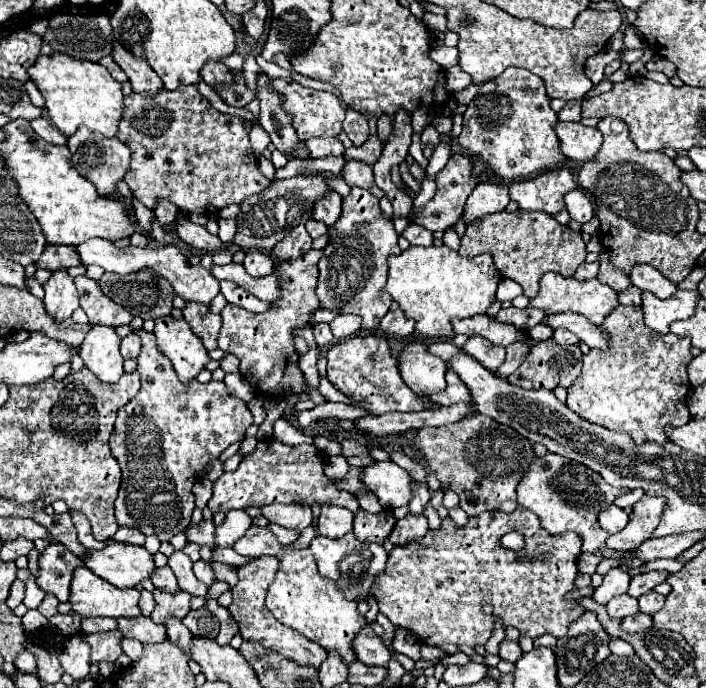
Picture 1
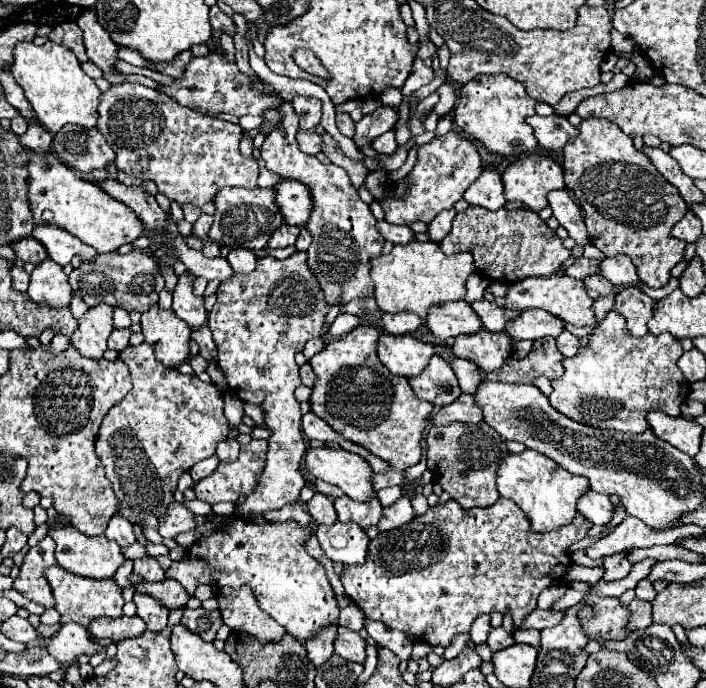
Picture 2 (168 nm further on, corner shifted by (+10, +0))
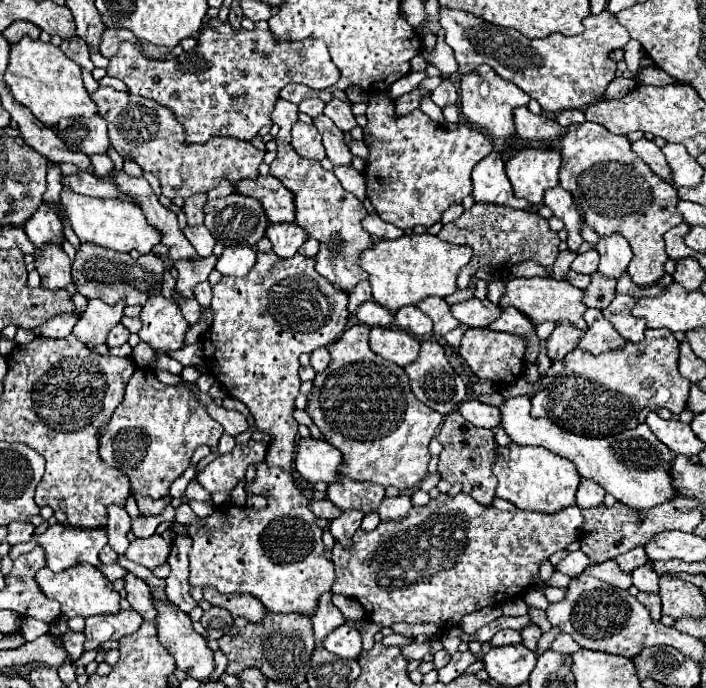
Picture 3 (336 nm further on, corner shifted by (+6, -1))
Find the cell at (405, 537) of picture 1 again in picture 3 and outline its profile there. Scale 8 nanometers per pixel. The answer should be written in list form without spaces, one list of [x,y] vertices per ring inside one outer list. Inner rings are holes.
[[[400,495],[392,499],[384,497],[378,509],[378,515],[380,515],[380,521],[398,521],[398,519],[404,519],[410,509],[412,509],[412,501],[408,495]]]

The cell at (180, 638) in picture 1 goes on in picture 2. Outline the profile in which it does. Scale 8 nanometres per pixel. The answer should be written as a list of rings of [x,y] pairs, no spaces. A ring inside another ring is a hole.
[[[138,590],[134,592],[134,604],[136,604],[136,616],[140,616],[146,622],[148,630],[158,632],[166,628],[168,614],[170,614],[166,606],[162,606],[158,600]]]

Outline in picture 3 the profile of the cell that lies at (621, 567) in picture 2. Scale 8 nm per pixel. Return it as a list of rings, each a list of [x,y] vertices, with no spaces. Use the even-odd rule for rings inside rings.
[[[636,547],[636,549],[628,551],[628,553],[622,553],[622,555],[618,555],[614,561],[618,563],[620,571],[624,571],[624,573],[632,573],[636,567],[644,565],[644,563],[648,561],[648,557],[646,557],[646,551],[644,551],[644,547]]]

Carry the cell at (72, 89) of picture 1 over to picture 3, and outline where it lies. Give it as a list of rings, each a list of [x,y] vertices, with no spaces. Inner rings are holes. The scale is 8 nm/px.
[[[22,37],[18,43],[10,47],[10,65],[4,79],[14,99],[26,105],[48,127],[56,127],[60,119],[80,119],[98,113],[92,95],[86,91],[82,83],[82,71],[78,63],[68,59],[52,43]]]

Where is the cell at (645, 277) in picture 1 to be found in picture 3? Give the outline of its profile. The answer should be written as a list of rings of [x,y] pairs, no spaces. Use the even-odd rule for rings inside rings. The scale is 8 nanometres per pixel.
[[[610,235],[610,237],[600,237],[596,251],[600,253],[600,265],[598,271],[604,277],[618,279],[620,275],[626,273],[626,267],[632,259],[632,249],[628,241],[622,235]]]

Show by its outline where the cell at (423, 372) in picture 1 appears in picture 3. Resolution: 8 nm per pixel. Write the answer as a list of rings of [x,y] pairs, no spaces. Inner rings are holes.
[[[374,327],[370,331],[370,349],[376,355],[380,355],[392,363],[406,367],[418,359],[420,341],[414,339],[412,335],[408,335],[406,331]]]

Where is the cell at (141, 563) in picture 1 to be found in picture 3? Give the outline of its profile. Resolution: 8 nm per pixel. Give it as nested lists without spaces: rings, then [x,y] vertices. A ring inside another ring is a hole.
[[[54,523],[42,535],[36,537],[38,545],[44,547],[48,569],[66,571],[80,563],[100,567],[100,551],[108,543],[108,531],[72,527],[68,523]]]

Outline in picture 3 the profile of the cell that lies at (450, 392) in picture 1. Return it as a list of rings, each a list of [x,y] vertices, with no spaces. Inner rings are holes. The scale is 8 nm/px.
[[[422,341],[422,351],[420,351],[416,363],[410,363],[404,371],[406,371],[408,379],[410,379],[410,387],[412,387],[414,395],[422,403],[426,403],[430,409],[436,409],[442,415],[448,415],[448,413],[456,411],[458,405],[466,399],[468,389],[466,389],[464,381],[462,381],[462,377],[446,361],[442,345],[436,343],[436,341]]]

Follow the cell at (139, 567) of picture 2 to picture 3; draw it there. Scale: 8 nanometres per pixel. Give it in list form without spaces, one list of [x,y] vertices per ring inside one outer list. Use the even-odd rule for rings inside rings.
[[[152,535],[148,539],[136,539],[130,543],[130,547],[126,549],[126,559],[144,565],[148,569],[156,569],[160,565],[166,563],[168,555],[170,555],[170,545],[160,537],[160,535]]]

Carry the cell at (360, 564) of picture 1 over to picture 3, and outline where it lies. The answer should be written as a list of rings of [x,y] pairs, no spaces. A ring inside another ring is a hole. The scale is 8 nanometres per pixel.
[[[344,511],[338,519],[334,519],[328,527],[336,543],[340,543],[344,549],[352,549],[352,535],[360,529],[362,523],[362,513],[360,511]]]

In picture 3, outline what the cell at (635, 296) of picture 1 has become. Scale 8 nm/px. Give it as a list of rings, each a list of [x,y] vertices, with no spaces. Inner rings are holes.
[[[568,271],[568,275],[564,279],[568,279],[578,289],[586,289],[590,285],[590,281],[592,281],[590,275],[580,275],[580,273],[574,273],[574,271]]]

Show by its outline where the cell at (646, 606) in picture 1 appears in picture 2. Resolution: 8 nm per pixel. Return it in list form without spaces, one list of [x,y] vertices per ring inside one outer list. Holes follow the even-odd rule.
[[[648,578],[640,580],[638,586],[636,586],[636,598],[638,598],[638,600],[652,602],[654,596],[656,596],[656,592],[654,592],[654,588],[652,588],[652,582],[648,582]]]

